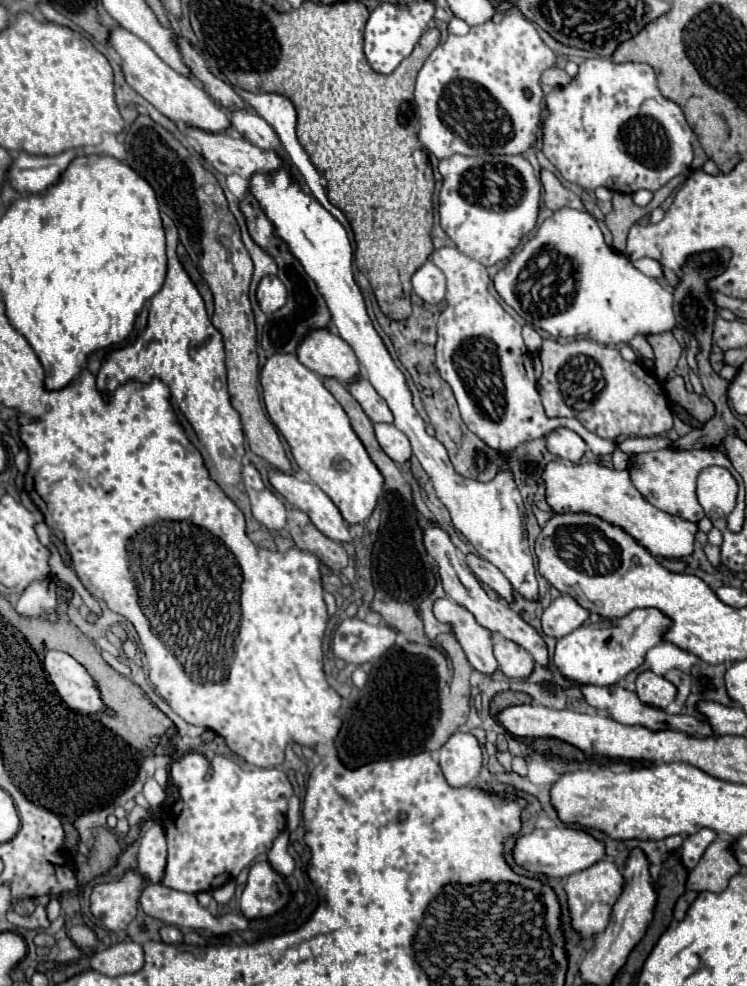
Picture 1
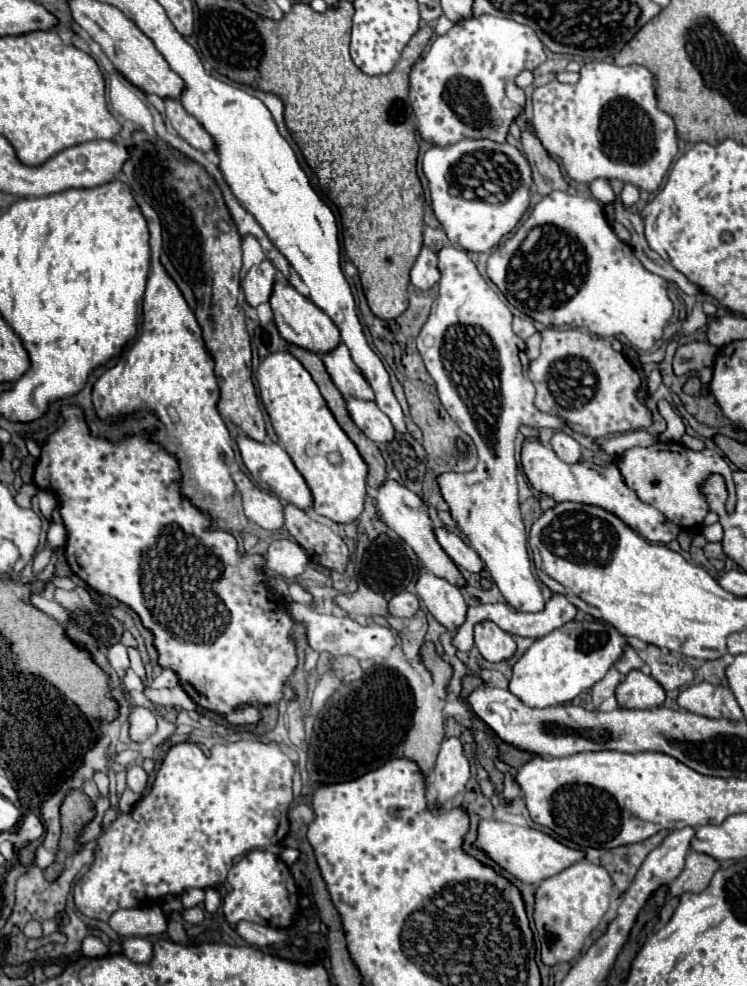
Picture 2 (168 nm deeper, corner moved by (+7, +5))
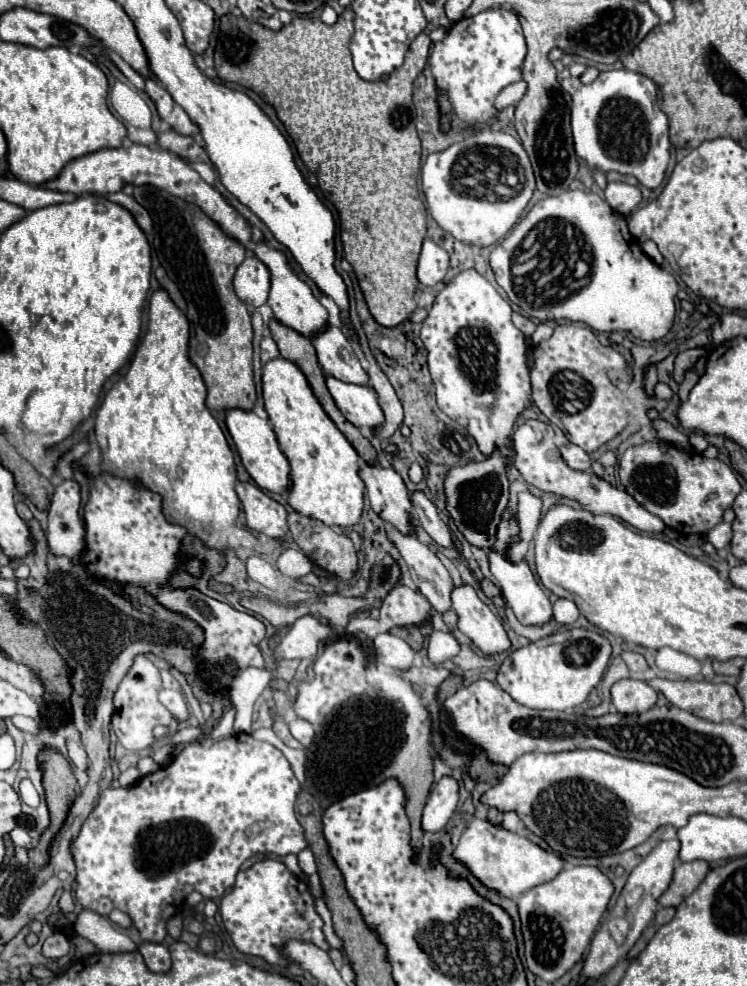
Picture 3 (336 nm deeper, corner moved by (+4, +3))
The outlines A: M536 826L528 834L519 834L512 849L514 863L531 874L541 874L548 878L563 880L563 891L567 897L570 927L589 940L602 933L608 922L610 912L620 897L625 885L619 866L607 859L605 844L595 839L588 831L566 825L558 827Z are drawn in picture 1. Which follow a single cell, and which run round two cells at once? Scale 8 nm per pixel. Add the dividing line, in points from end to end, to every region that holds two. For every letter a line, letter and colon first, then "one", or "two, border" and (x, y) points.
A: two, border (606, 859), (598, 860), (581, 870), (573, 872), (564, 881)

